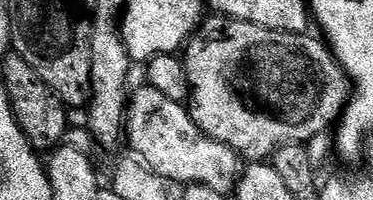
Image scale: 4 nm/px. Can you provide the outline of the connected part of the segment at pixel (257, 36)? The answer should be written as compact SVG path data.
M208 16L200 24L199 28L196 29L195 34L191 36L190 41L187 42L181 53L181 60L190 89L189 112L193 123L197 123L197 127L206 137L213 139L217 143L225 143L225 147L229 147L234 153L239 154L240 158L247 163L266 162L283 145L308 143L315 136L326 134L330 130L330 125L332 124L332 128L342 118L343 111L347 107L347 102L353 96L353 85L346 71L335 60L335 54L331 52L330 48L318 36L316 36L317 38L311 36L307 33L269 31L269 27L257 27L257 23L245 23L241 19L233 19L232 17Z

